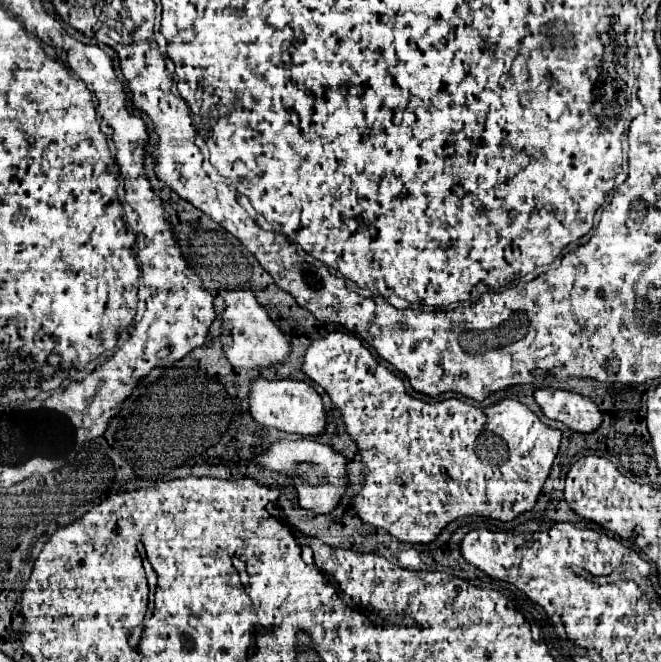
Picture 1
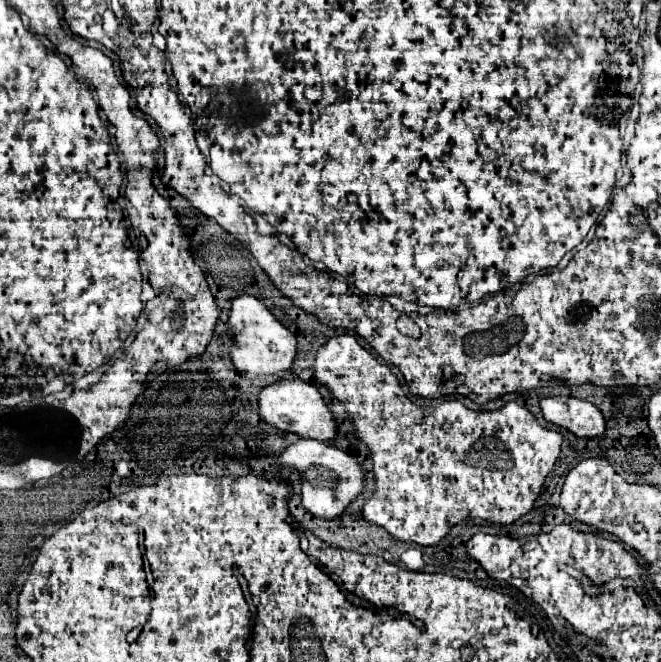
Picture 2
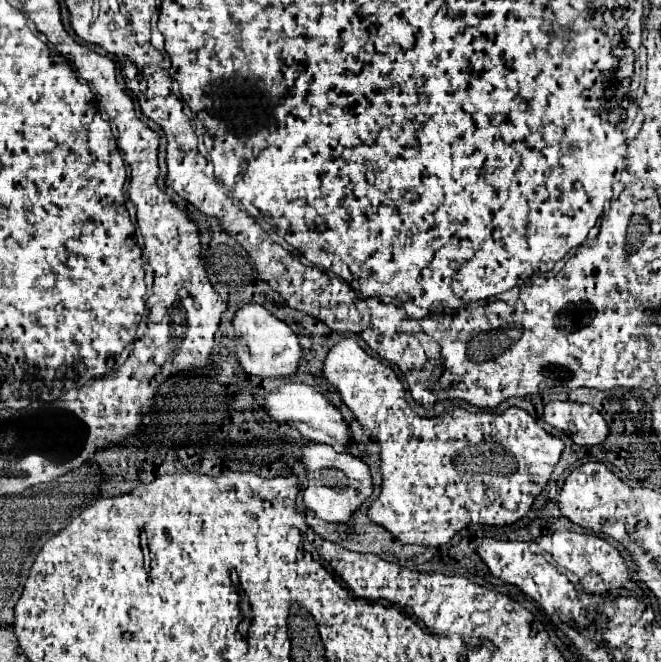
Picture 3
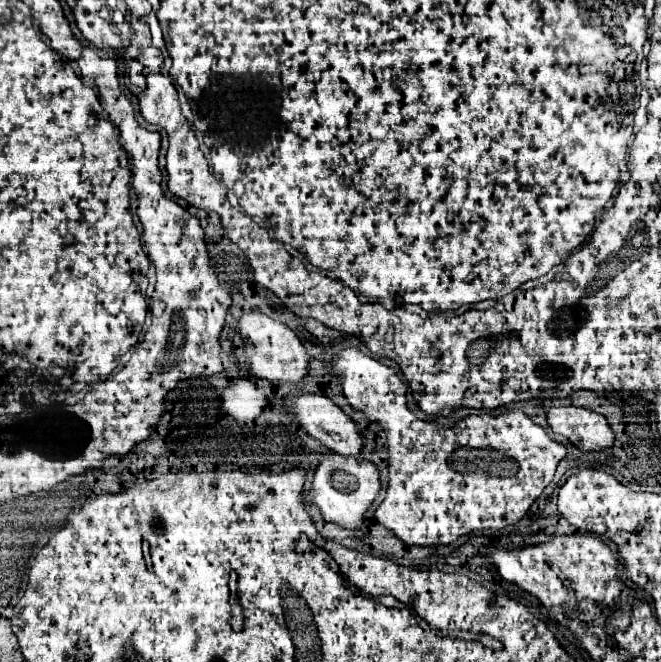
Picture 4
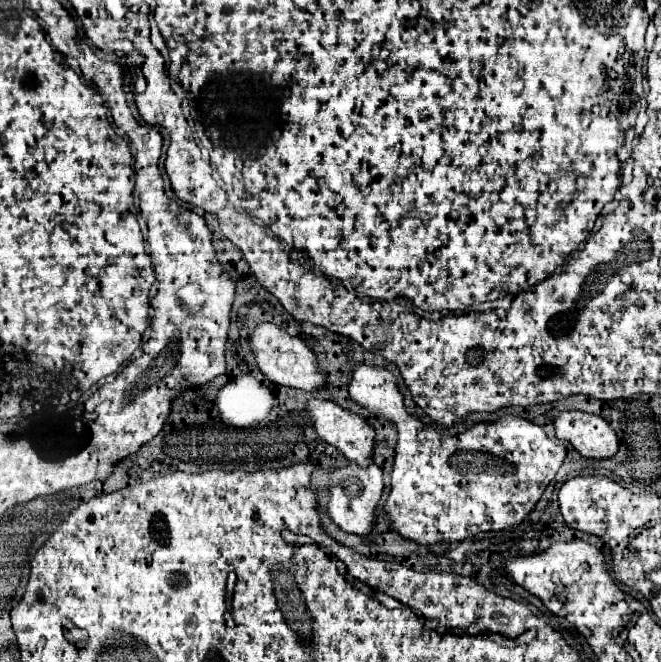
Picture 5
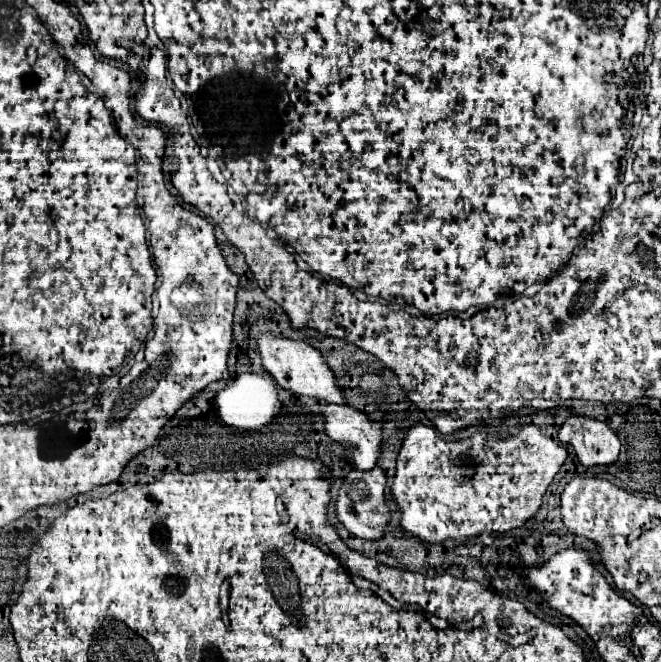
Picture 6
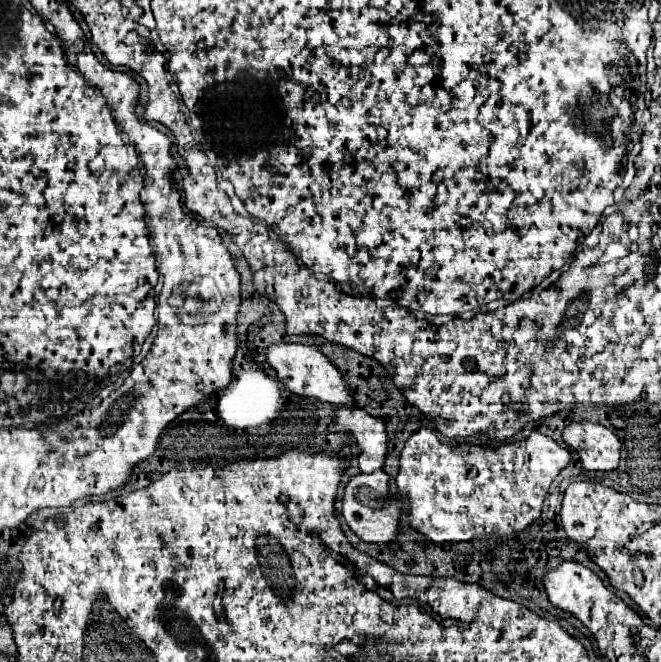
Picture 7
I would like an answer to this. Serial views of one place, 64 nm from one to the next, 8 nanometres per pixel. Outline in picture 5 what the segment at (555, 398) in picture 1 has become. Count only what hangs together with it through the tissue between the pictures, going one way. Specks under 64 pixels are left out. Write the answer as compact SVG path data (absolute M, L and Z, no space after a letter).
M566 410L554 418L556 438L568 440L584 458L610 458L618 450L616 432L602 416Z

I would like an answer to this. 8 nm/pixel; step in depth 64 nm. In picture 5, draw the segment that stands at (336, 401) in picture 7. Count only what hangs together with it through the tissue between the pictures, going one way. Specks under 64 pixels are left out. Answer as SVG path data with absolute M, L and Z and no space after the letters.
M272 322L256 324L256 328L250 336L250 352L256 358L258 370L274 384L302 388L302 390L314 390L314 388L324 386L324 382L326 382L326 376L316 366L314 352L298 336L290 336L284 328L276 326Z

